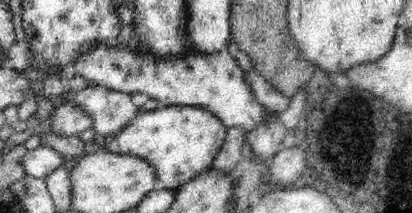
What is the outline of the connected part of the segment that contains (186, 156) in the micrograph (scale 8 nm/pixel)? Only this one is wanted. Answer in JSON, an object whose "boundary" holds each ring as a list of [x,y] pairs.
{"boundary":[[[157,106],[153,110],[145,111],[140,108],[138,115],[118,135],[111,138],[101,139],[99,147],[106,148],[108,152],[131,153],[132,156],[143,157],[156,169],[156,176],[159,177],[158,188],[177,189],[198,176],[200,172],[209,169],[212,161],[226,138],[227,128],[207,110],[191,106]]]}

